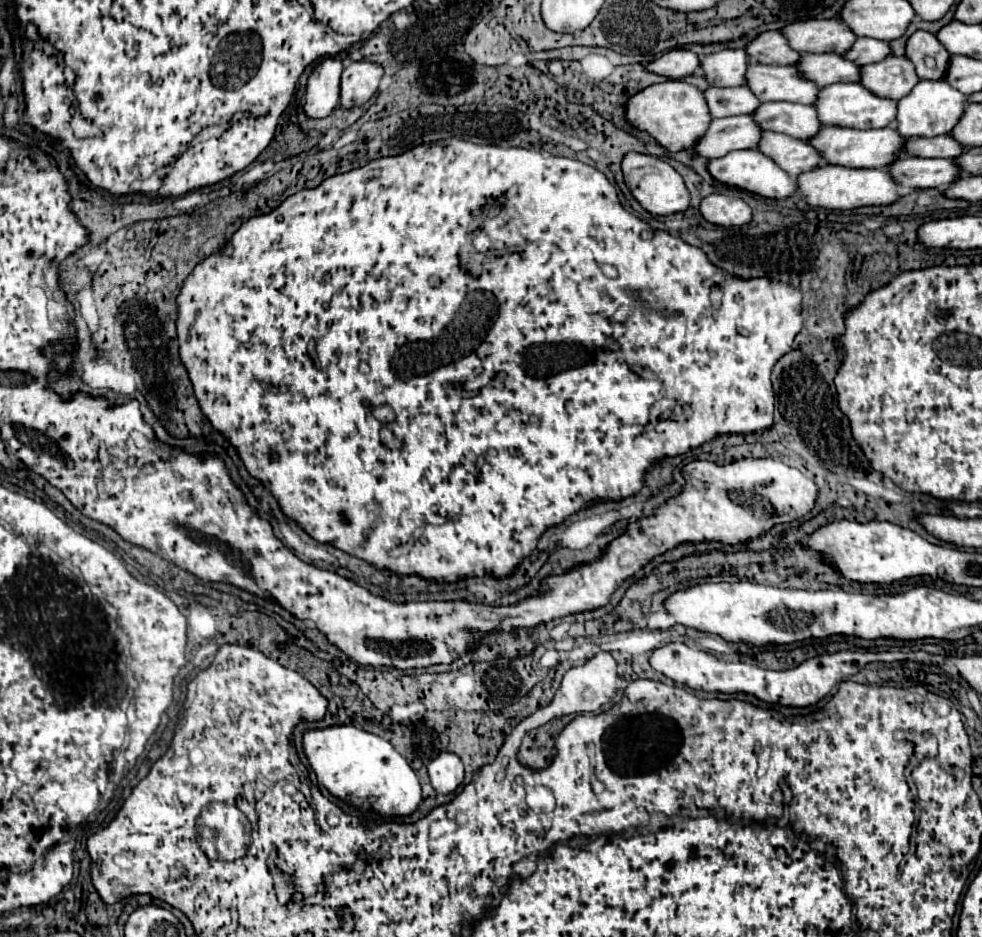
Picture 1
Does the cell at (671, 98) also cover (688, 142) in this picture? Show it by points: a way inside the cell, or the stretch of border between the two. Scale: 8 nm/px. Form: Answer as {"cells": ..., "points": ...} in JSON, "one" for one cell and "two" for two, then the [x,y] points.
{"cells":"one","points":[[671,127]]}

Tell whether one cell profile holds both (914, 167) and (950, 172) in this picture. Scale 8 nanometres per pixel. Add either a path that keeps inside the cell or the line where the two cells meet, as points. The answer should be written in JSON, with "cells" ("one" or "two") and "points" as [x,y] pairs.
{"cells":"one","points":[[947,167]]}

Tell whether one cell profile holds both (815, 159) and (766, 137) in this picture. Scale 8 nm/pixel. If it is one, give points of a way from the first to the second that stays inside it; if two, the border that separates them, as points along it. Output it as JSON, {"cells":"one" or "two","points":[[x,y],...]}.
{"cells":"one","points":[[813,155]]}

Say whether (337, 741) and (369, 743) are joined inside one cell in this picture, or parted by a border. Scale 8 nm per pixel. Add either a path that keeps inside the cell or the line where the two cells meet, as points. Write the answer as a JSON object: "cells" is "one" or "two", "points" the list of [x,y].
{"cells":"one","points":[[350,754]]}

